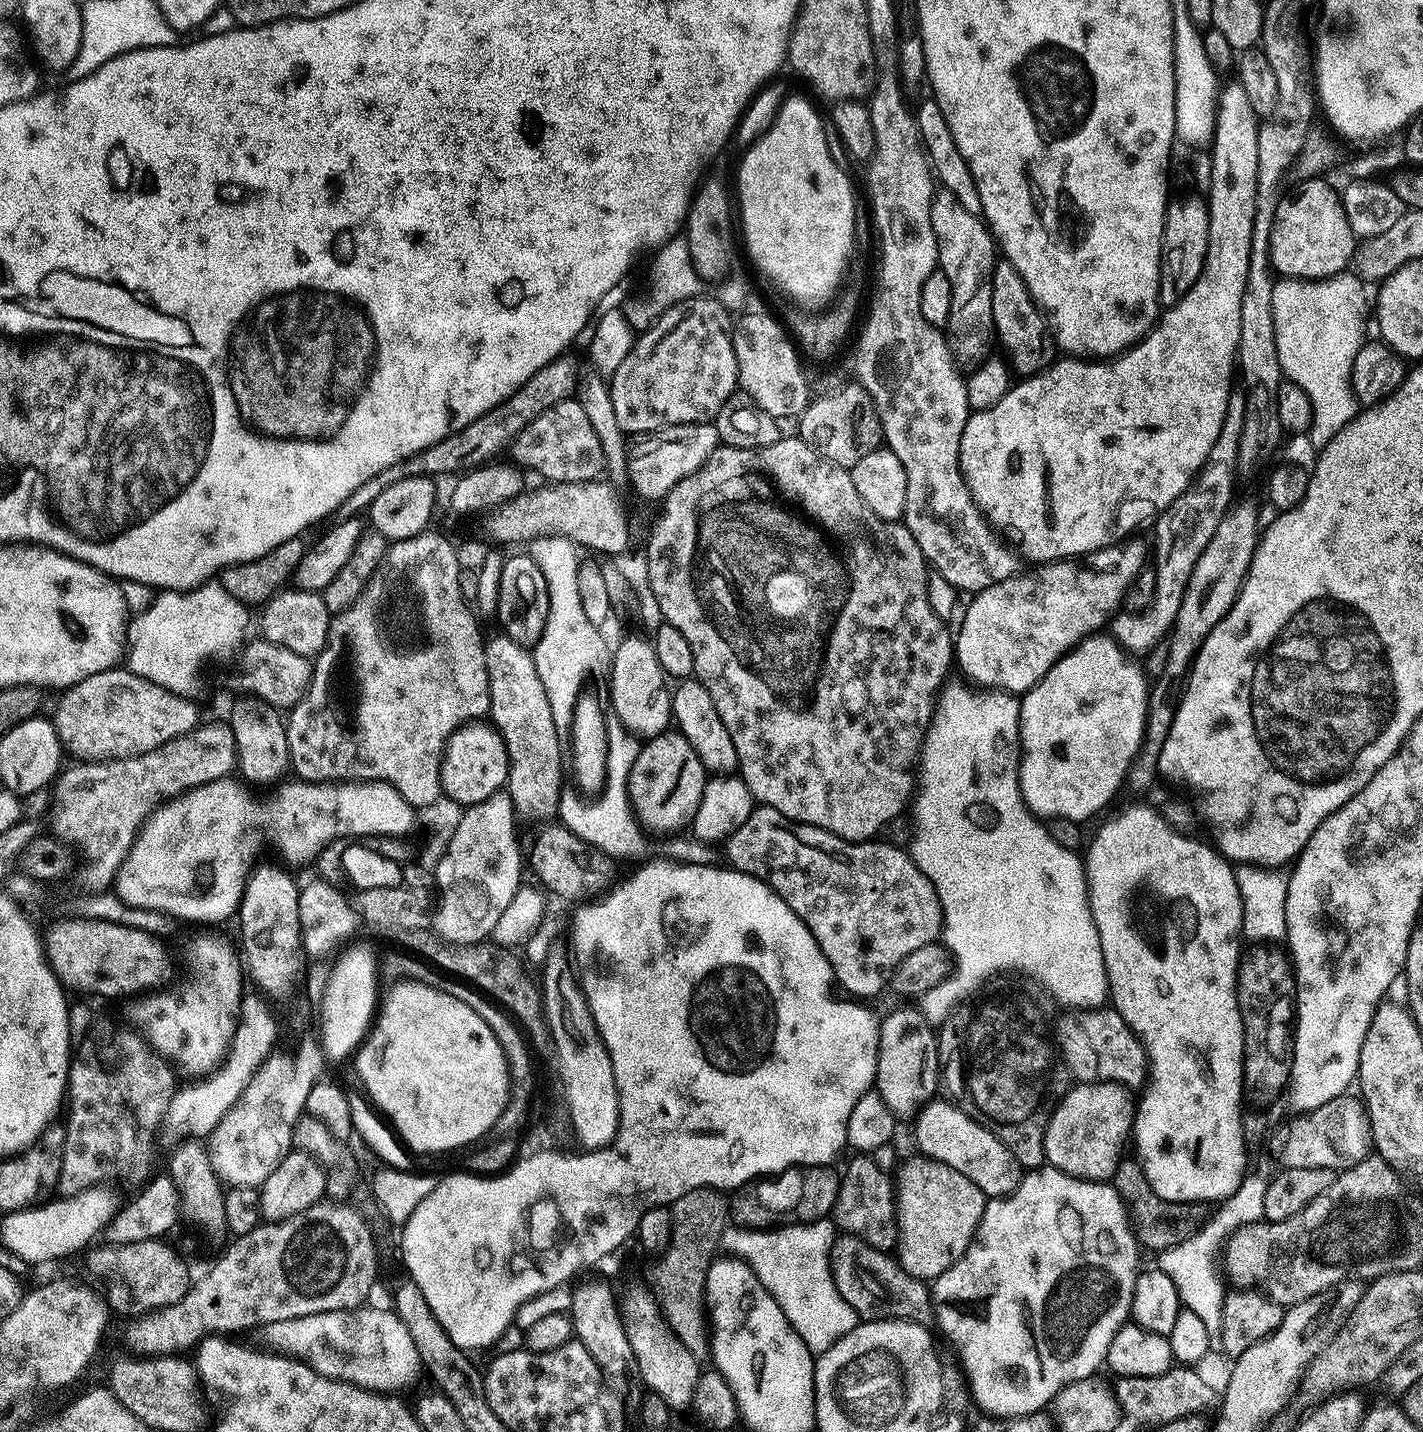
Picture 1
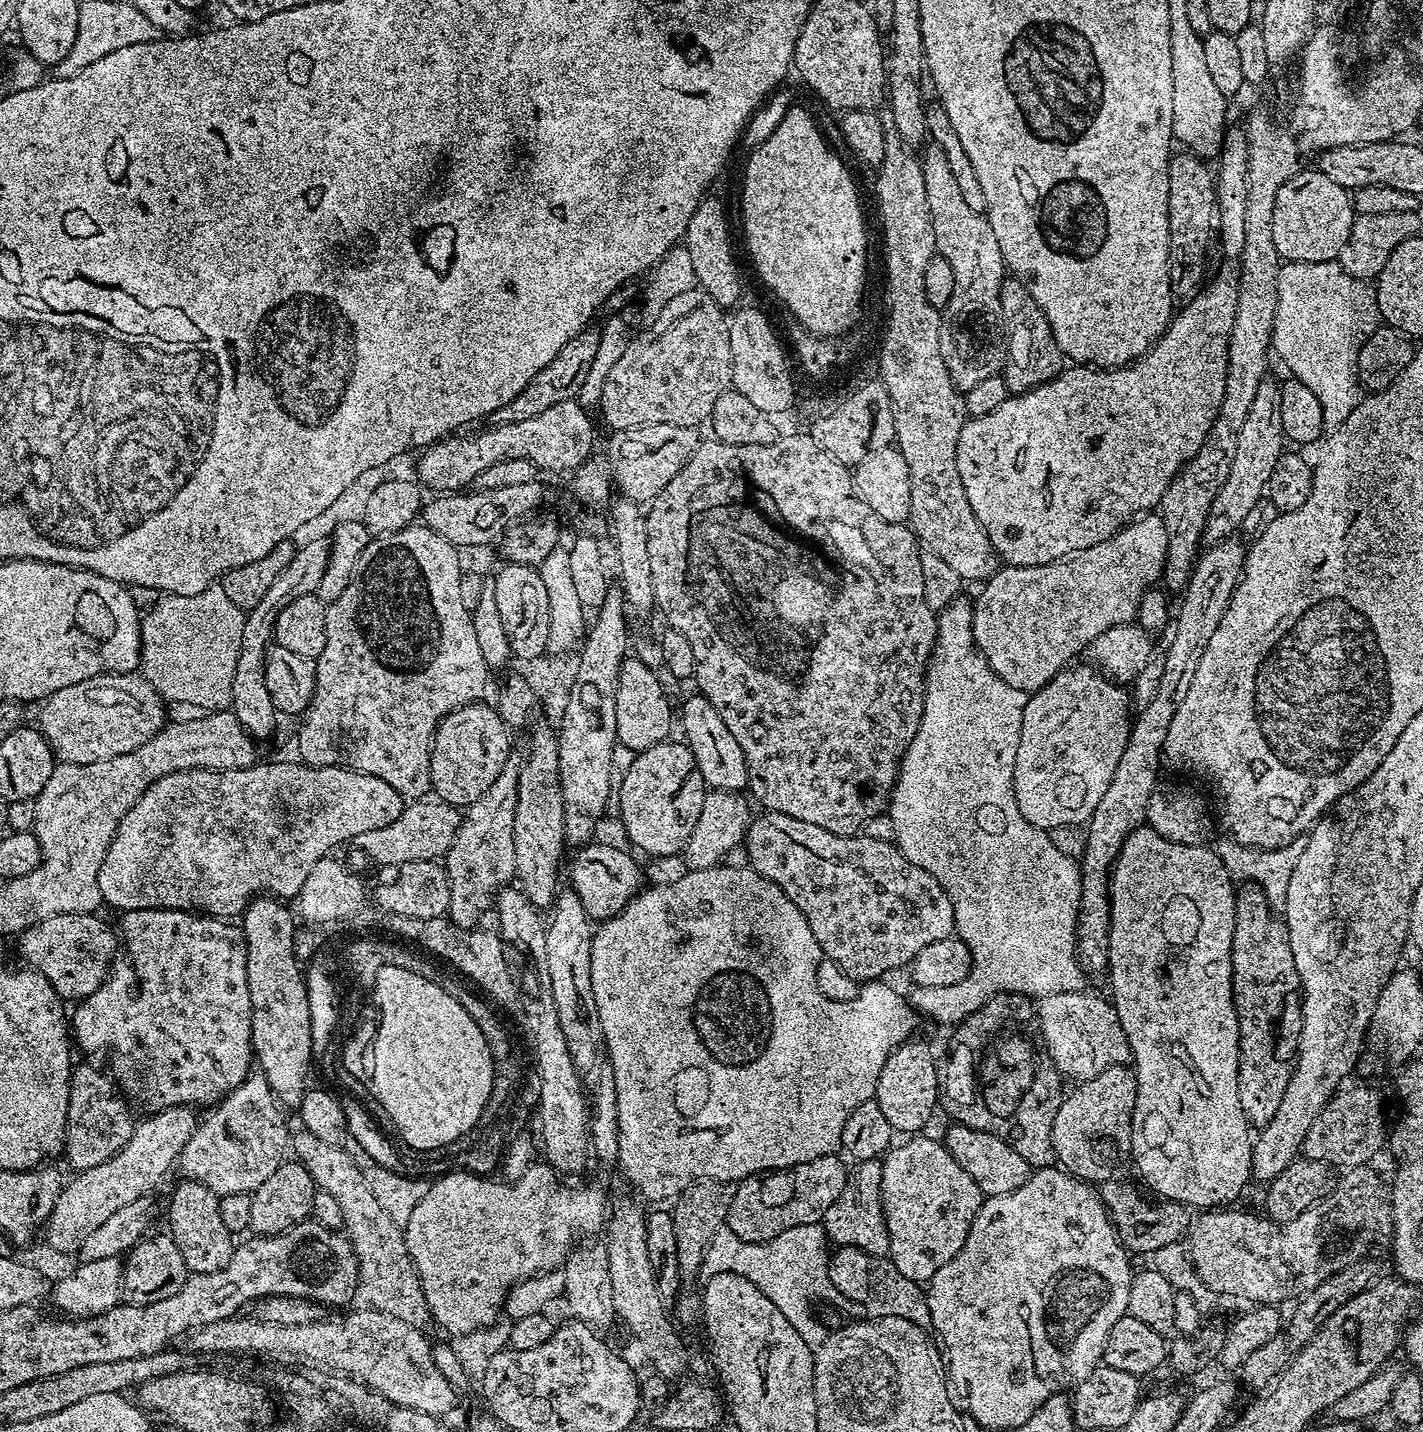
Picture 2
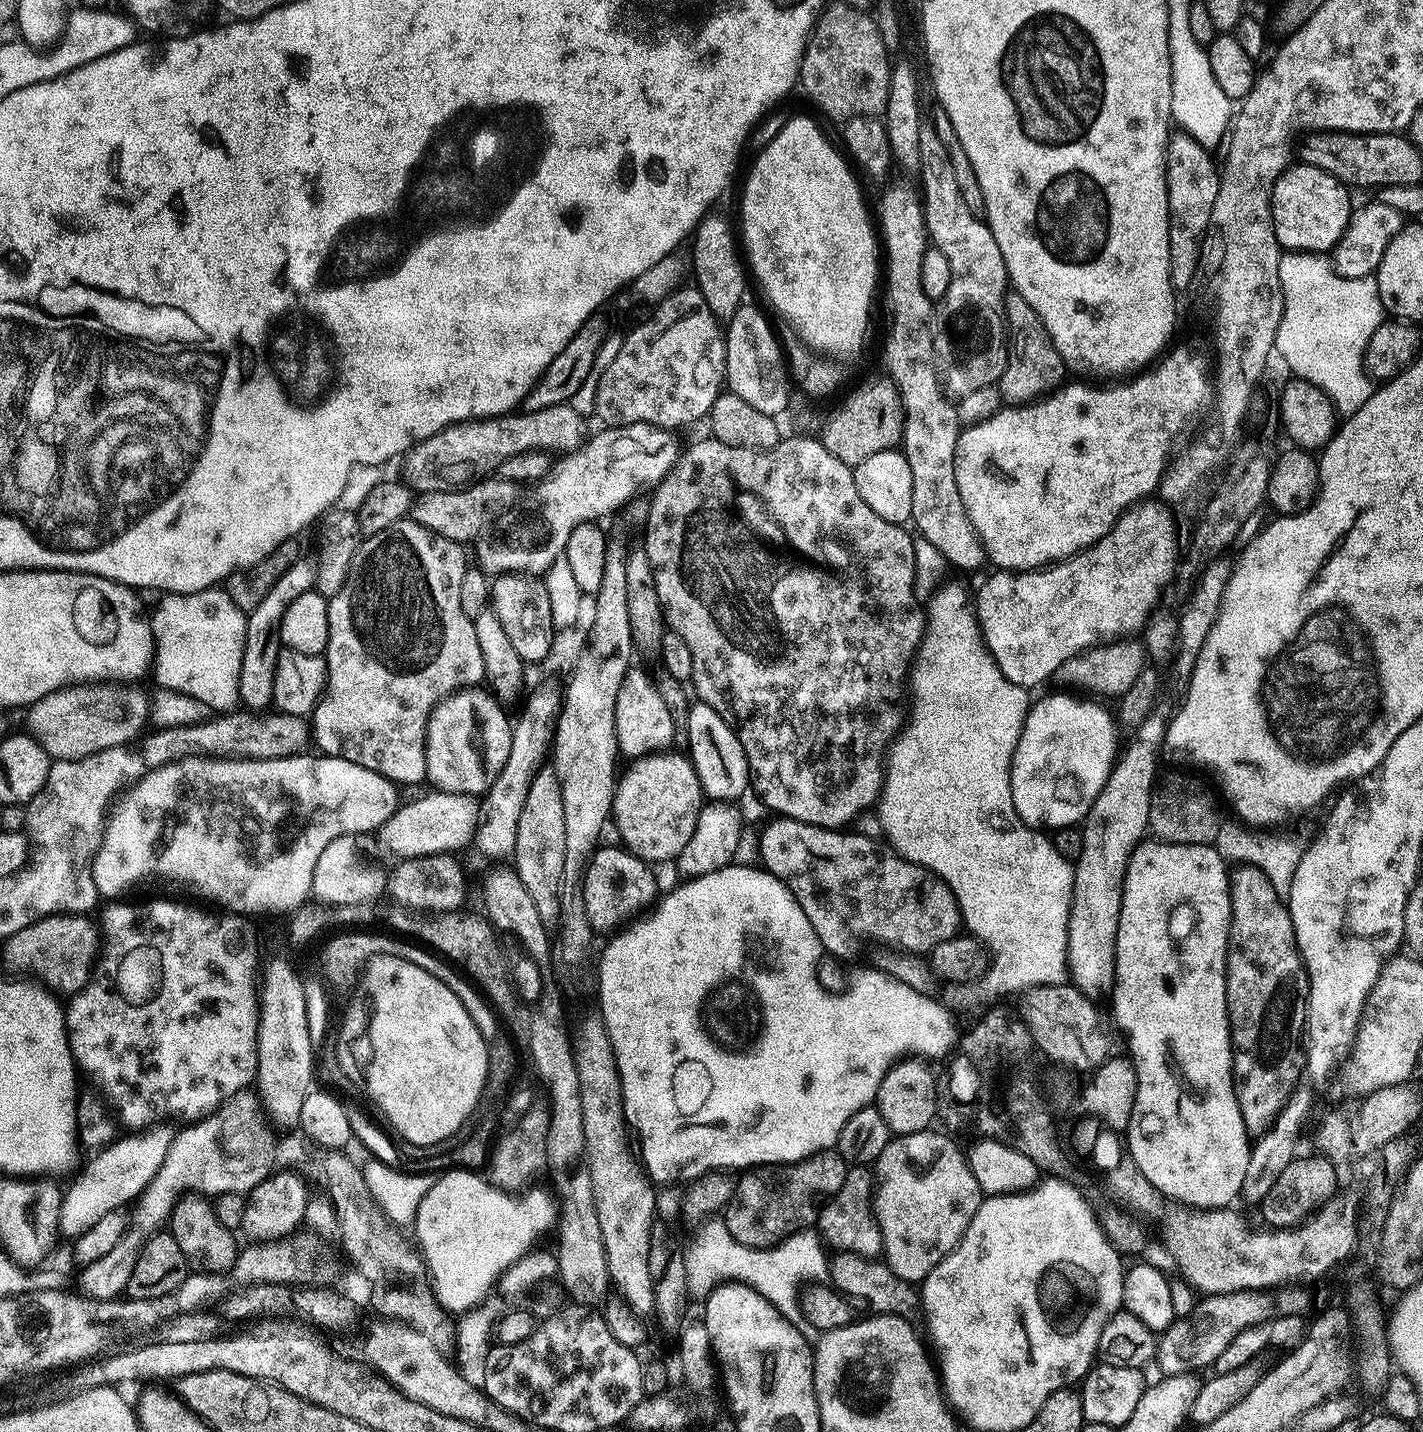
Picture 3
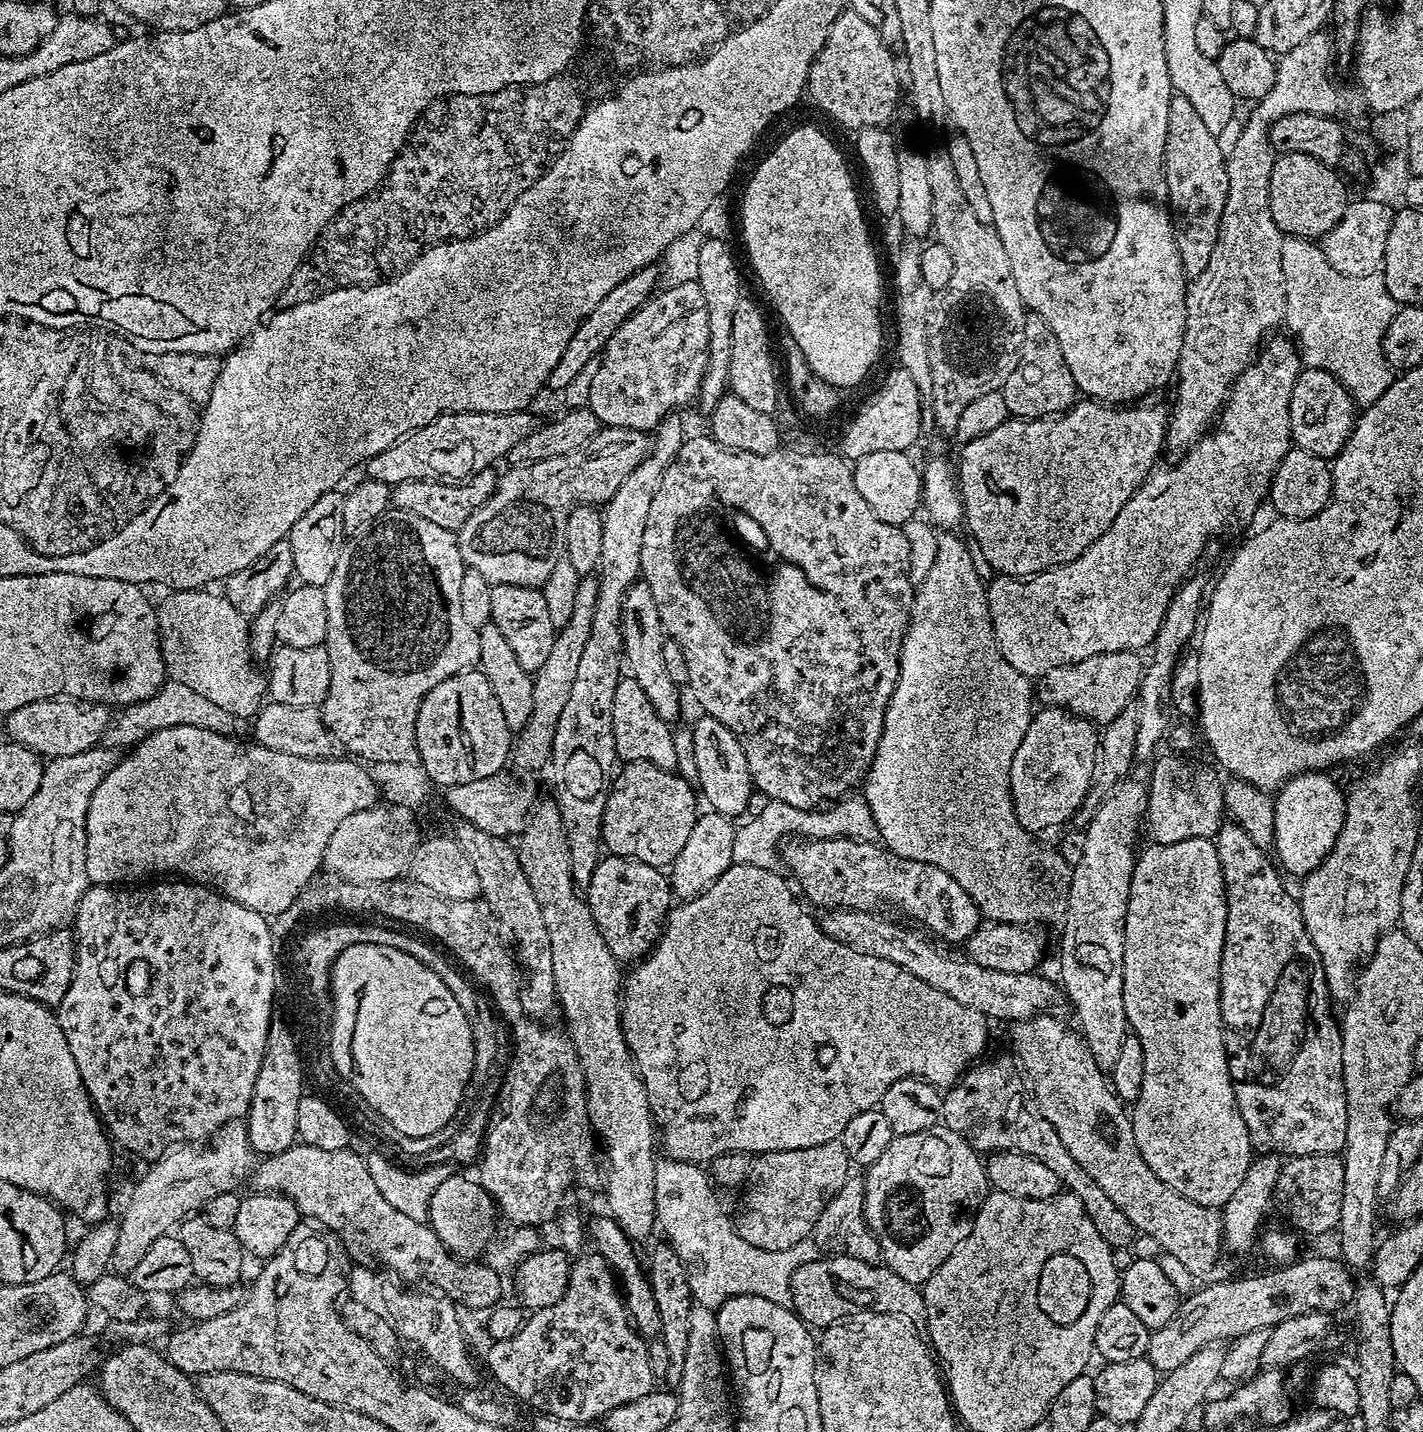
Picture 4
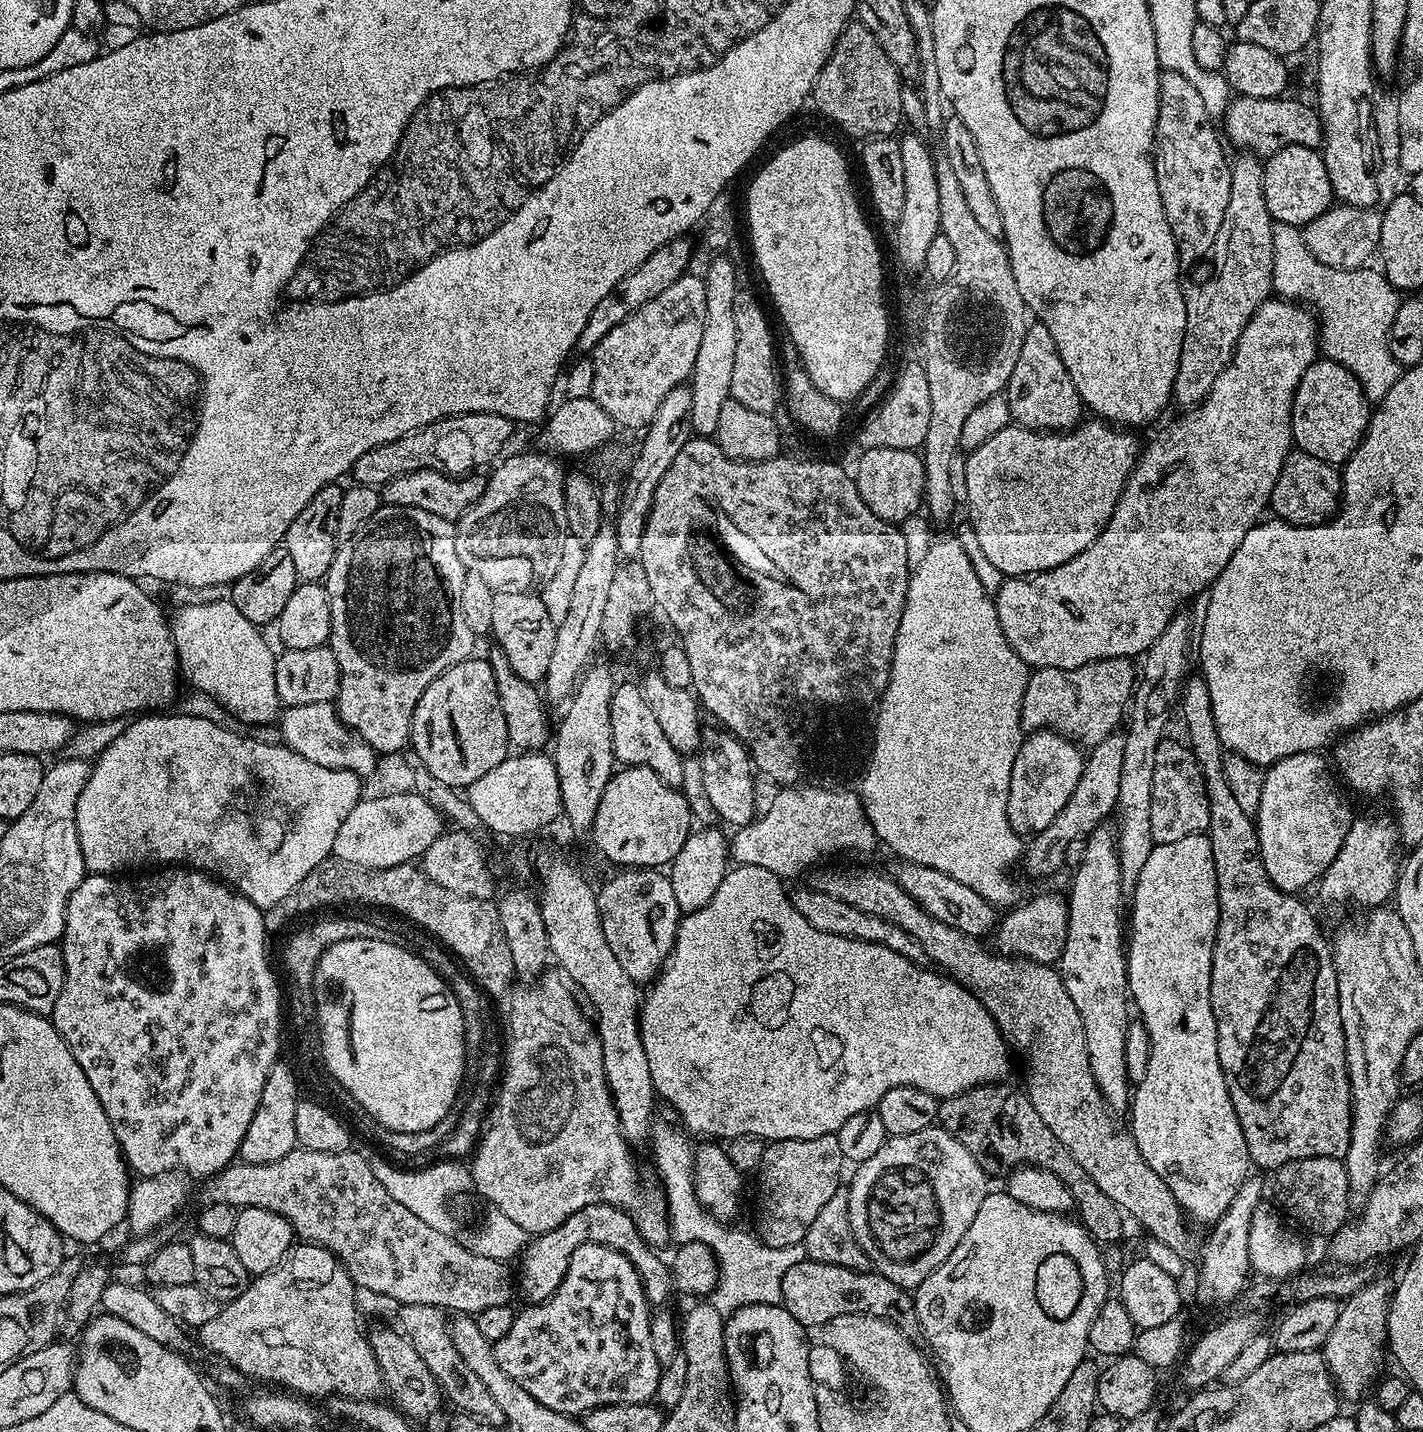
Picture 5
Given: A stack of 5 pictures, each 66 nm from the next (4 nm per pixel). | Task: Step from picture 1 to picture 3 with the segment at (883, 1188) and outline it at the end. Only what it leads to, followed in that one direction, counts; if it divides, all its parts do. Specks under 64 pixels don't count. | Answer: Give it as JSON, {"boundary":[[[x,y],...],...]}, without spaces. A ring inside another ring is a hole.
{"boundary":[[[849,1167],[842,1186],[828,1199],[820,1210],[818,1235],[833,1253],[849,1252],[865,1256],[867,1260],[875,1260],[884,1251],[882,1234],[876,1225],[876,1216],[872,1212],[872,1194],[874,1176],[867,1167]]]}

